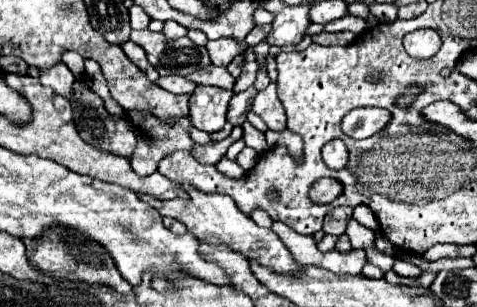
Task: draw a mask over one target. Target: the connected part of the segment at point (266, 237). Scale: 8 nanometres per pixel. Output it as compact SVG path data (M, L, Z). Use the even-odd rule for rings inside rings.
M184 185L184 189L188 189L188 195L190 195L188 201L184 201L184 199L158 201L158 199L146 197L146 195L142 195L142 201L150 203L154 209L158 209L162 217L172 217L172 219L182 221L190 233L194 233L196 237L200 237L200 241L204 241L208 245L224 245L224 247L244 255L246 259L254 259L260 265L270 267L276 273L300 273L298 269L302 269L302 265L292 257L292 253L278 239L278 235L272 229L258 227L248 215L244 215L234 205L234 201L230 201L230 197L204 195L204 193L198 193L190 185Z

